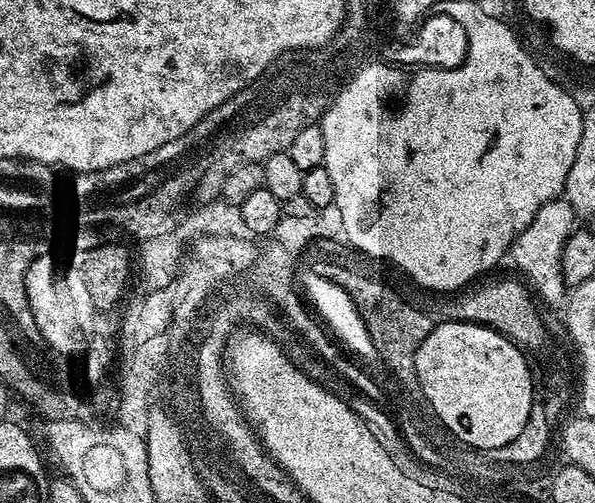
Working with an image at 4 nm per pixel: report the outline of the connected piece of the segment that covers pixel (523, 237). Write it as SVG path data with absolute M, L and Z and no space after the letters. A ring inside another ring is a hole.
M559 196L539 208L534 219L518 233L518 237L508 251L509 257L511 259L514 257L515 264L530 277L529 285L533 293L546 302L561 303L567 297L568 287L562 278L562 249L568 236L576 229L574 222L576 222L574 210L564 197Z

